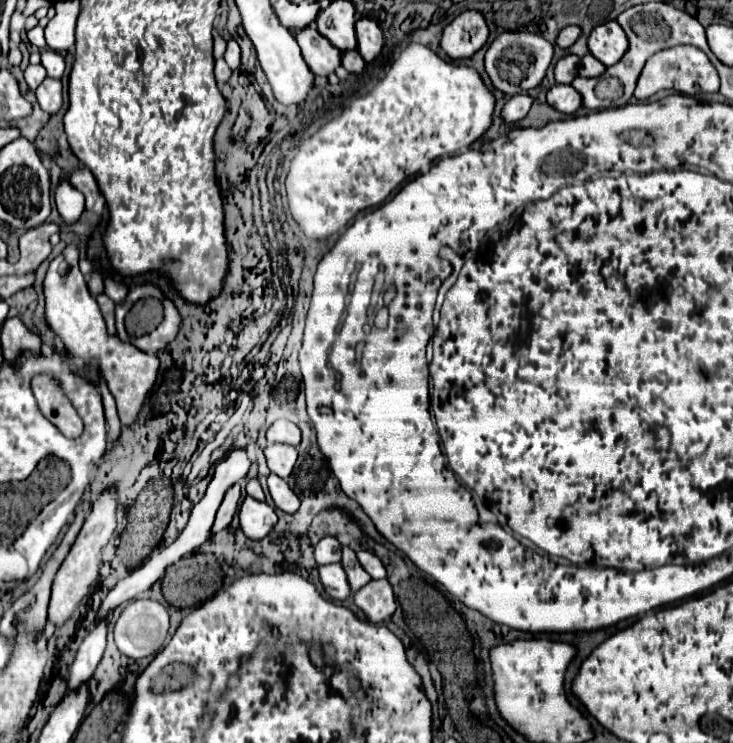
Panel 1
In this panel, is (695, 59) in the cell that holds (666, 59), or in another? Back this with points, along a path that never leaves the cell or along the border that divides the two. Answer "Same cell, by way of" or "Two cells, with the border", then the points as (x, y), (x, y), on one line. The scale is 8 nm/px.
Same cell, by way of (692, 54)

